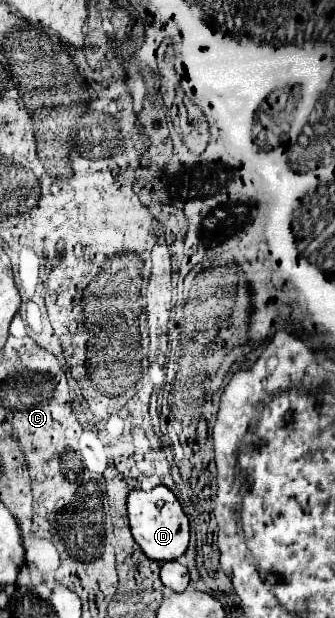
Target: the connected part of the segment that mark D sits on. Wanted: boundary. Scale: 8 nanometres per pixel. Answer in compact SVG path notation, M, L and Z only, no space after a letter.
M158 485L148 493L142 489L132 491L128 495L128 519L136 543L150 559L164 563L164 561L176 561L178 557L184 555L190 539L188 517L184 515L176 495L166 485Z

